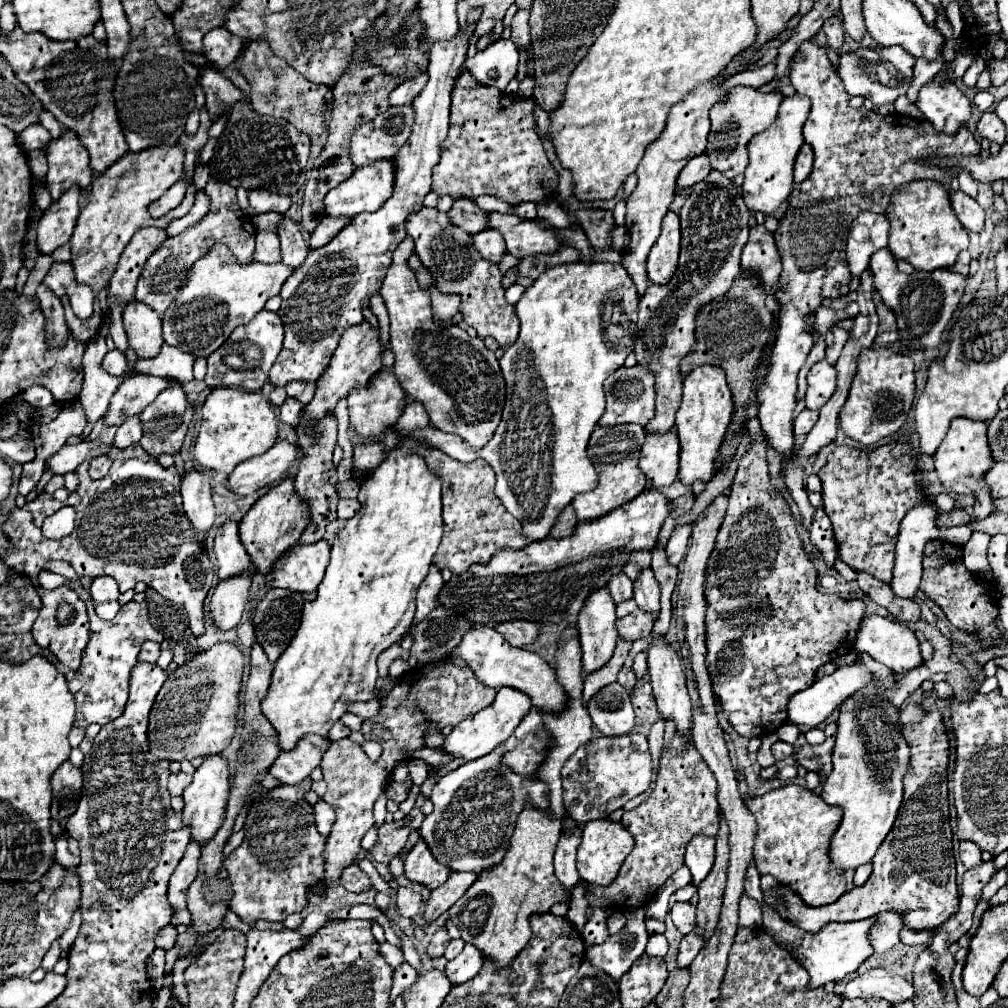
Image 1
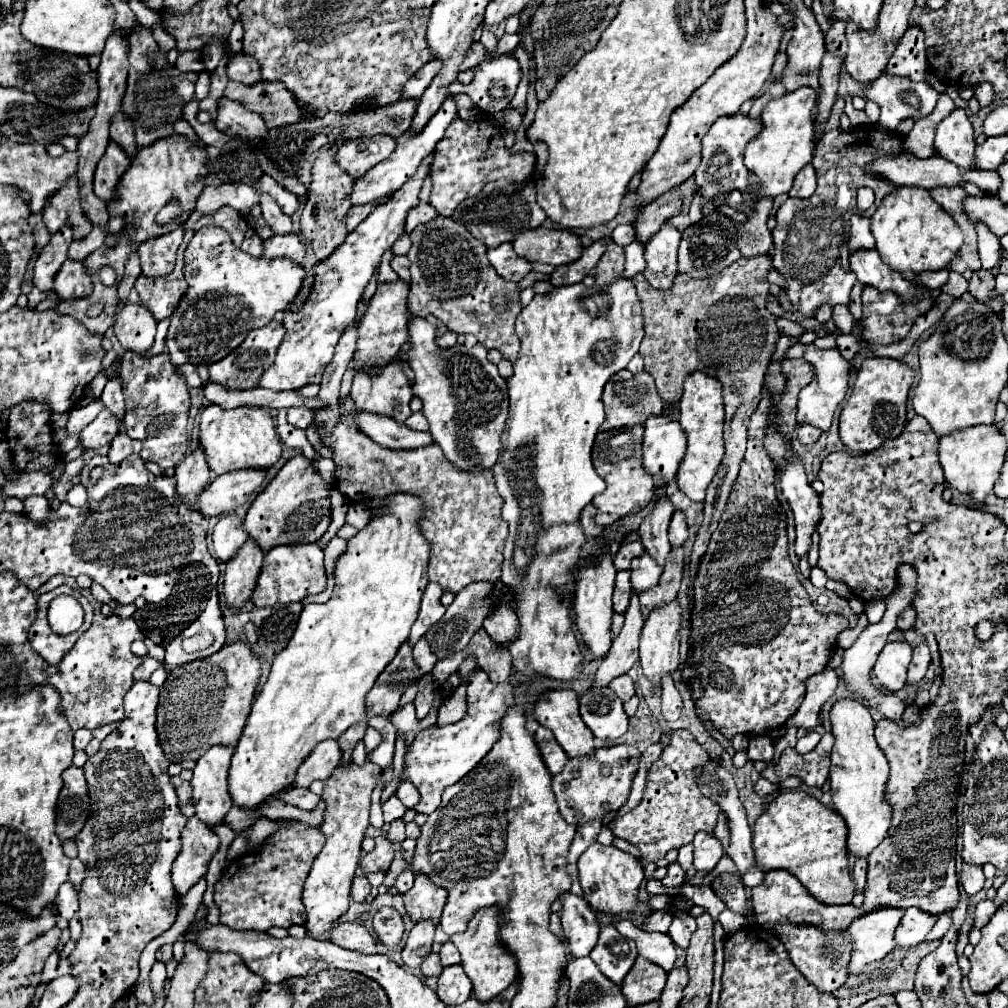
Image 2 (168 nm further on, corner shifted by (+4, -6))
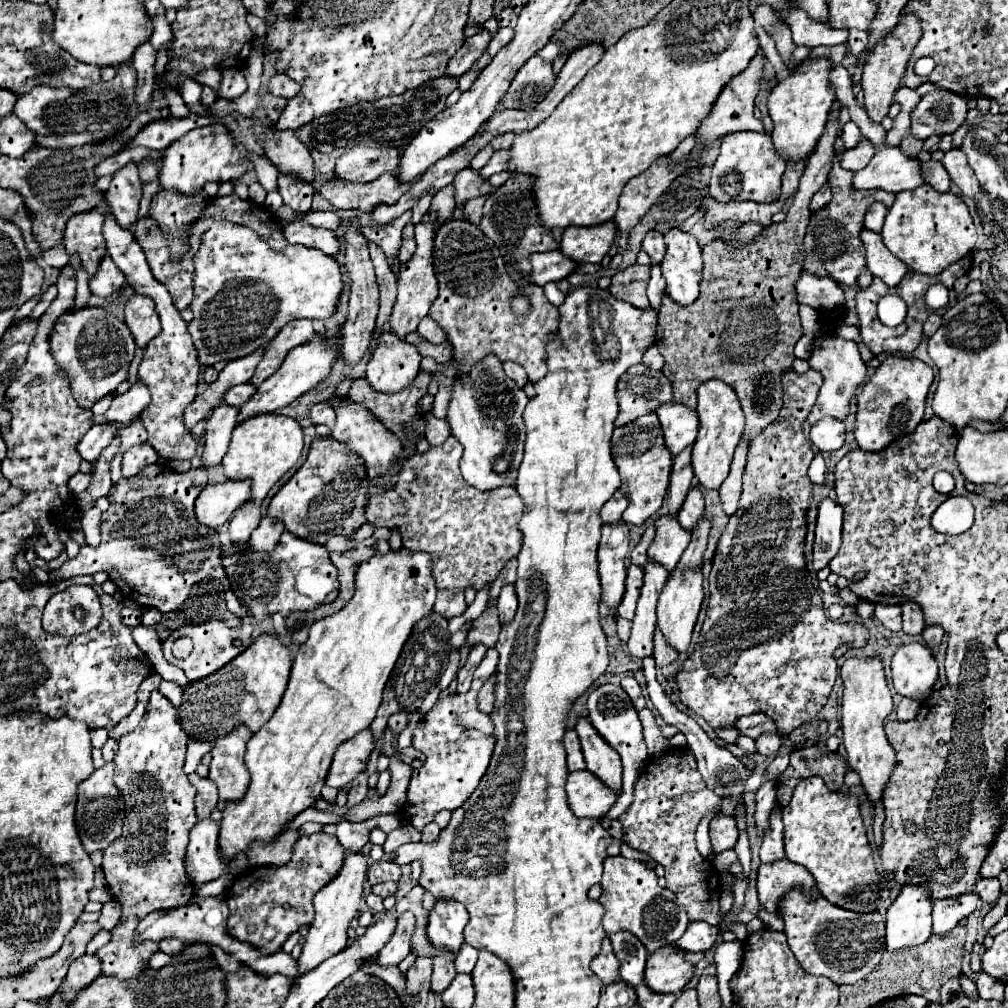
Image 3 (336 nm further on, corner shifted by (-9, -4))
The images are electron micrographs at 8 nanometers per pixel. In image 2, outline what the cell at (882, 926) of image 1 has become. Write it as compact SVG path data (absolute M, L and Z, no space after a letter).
M907 908L905 916L895 932L897 946L915 946L915 944L923 942L937 920L939 920L939 916L935 916L935 914L925 914L919 908Z

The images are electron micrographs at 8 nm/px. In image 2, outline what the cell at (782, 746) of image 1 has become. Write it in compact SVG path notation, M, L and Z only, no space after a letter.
M753 736L749 740L749 748L747 748L749 760L763 760L763 762L771 762L773 760L773 742L767 736Z

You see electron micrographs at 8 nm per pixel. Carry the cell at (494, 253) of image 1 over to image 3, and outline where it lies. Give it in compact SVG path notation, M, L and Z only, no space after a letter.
M536 252L530 256L530 266L530 278L538 286L558 282L576 268L576 264L570 258L564 258L560 252Z

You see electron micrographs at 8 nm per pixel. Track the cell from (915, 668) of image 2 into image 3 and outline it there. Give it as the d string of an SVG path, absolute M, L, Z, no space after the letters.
M926 626L924 632L922 632L922 638L926 640L926 644L930 648L938 648L940 642L942 642L942 636L944 636L944 632L942 632L940 626Z

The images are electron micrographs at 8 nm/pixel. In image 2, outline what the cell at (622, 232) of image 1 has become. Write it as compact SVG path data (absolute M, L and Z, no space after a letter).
M631 242L629 246L625 246L625 278L627 280L631 280L633 276L645 270L647 262L643 258L643 250L645 246L641 242Z

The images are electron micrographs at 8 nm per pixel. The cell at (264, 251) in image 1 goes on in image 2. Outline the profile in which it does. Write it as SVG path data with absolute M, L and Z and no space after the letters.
M289 232L289 234L275 234L269 240L265 240L265 256L275 258L275 256L287 256L295 262L301 262L305 256L305 246L299 234Z

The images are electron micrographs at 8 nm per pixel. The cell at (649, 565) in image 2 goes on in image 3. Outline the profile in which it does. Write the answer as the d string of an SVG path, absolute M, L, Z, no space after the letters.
M662 516L656 520L656 538L648 548L648 560L662 564L668 572L672 572L688 546L690 532L680 528L678 520L670 516Z

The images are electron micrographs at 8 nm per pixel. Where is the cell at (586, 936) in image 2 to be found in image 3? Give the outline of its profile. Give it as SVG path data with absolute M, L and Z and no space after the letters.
M606 936L606 938L602 940L600 954L592 960L590 968L592 968L592 972L594 972L604 984L608 984L608 982L612 982L612 980L620 980L618 966L620 966L620 964L618 964L618 960L616 960L616 956L614 956L614 952L612 952L610 938Z

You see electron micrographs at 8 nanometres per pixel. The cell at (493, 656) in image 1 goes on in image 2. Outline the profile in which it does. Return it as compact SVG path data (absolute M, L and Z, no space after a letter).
M573 690L545 692L535 704L535 718L555 734L569 758L595 752L595 738L579 716L579 700Z

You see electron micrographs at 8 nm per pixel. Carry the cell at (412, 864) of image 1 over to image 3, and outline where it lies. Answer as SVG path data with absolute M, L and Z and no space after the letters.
M436 900L428 918L428 940L436 948L448 948L458 952L464 942L462 930L468 922L468 912L458 900Z

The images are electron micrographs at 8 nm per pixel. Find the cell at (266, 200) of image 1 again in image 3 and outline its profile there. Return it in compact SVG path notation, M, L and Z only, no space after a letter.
M280 176L278 178L280 196L284 198L284 204L290 206L296 212L308 212L314 196L314 188L310 184L304 184L292 176Z

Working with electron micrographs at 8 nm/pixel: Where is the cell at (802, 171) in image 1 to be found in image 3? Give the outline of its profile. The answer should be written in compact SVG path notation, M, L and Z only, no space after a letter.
M824 184L814 196L812 196L812 202L810 202L810 210L816 210L816 208L822 208L824 204L828 204L832 198L832 192L830 192L830 186Z

